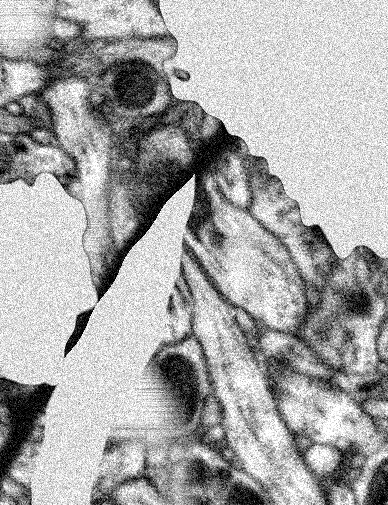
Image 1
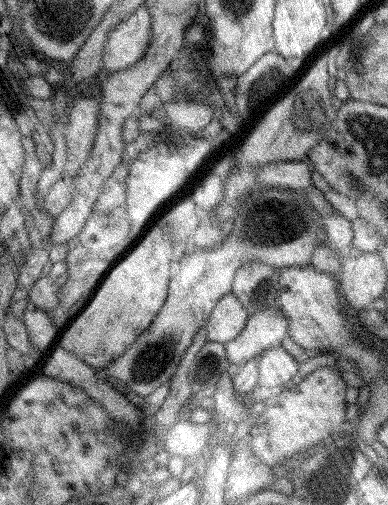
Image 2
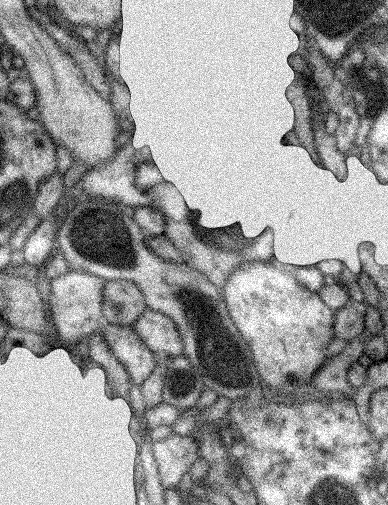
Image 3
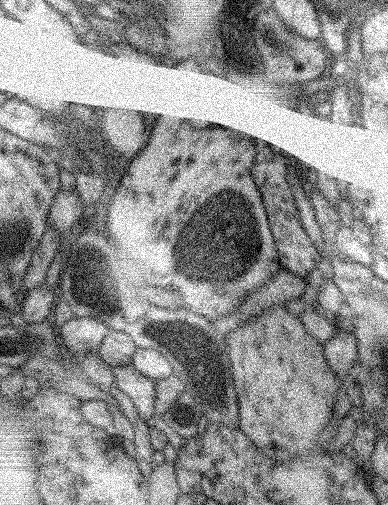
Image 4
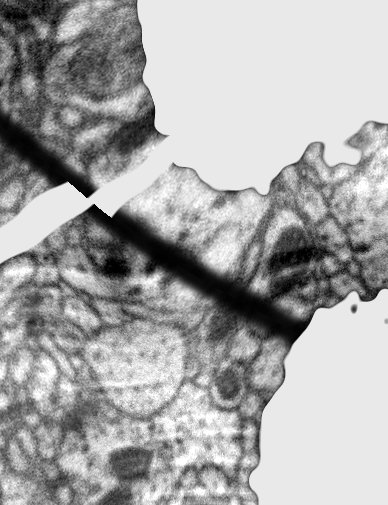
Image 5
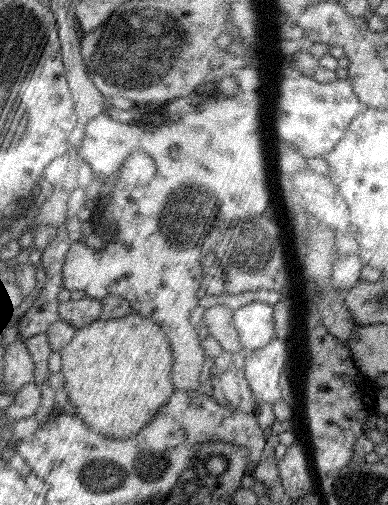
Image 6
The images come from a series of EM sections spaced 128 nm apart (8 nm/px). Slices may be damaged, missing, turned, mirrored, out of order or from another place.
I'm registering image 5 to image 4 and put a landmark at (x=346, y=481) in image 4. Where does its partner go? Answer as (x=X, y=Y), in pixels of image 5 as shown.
(x=91, y=420)

